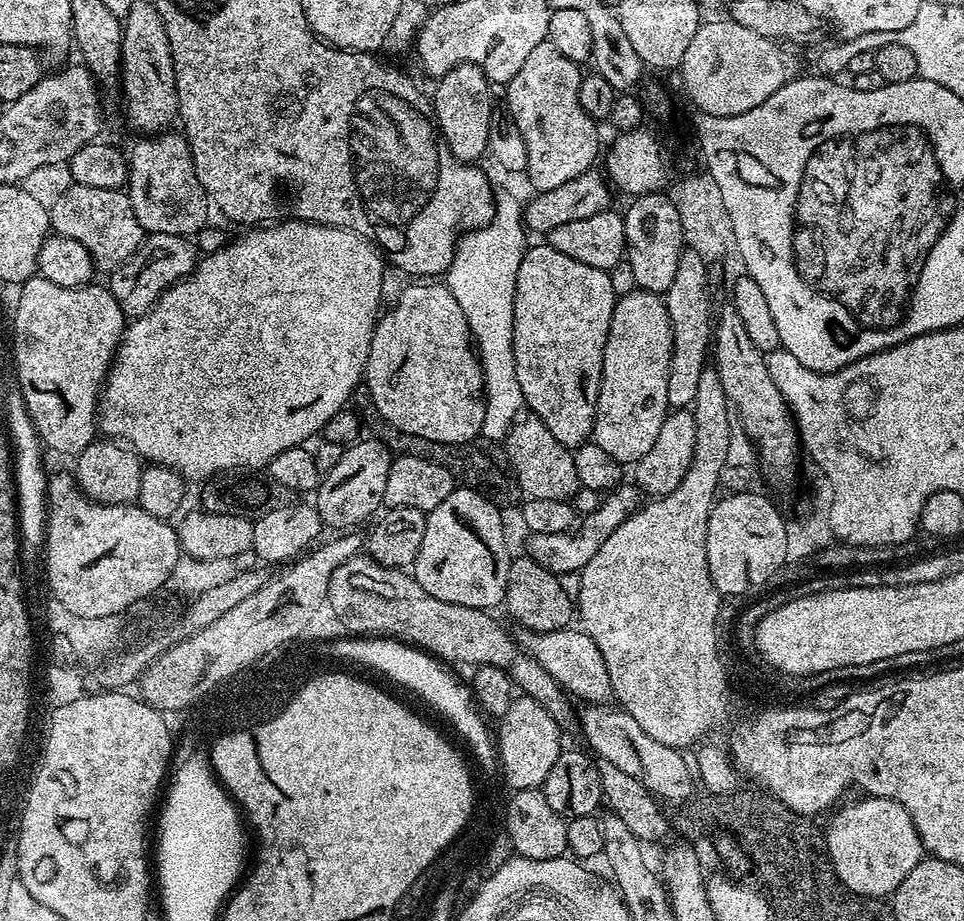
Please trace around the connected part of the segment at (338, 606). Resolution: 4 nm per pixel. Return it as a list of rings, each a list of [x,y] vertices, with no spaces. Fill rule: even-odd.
[[[362,554],[348,559],[331,575],[326,604],[349,633],[397,639],[425,650],[449,666],[498,666],[507,672],[523,695],[533,696],[556,724],[567,726],[571,720],[573,723],[573,701],[560,684],[538,666],[533,656],[520,651],[513,635],[493,617],[493,613],[434,598],[419,586],[415,576],[403,569],[384,567]]]

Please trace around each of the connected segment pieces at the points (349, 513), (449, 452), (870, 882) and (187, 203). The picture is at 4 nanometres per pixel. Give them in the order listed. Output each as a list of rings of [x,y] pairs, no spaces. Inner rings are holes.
[[[361,438],[355,444],[347,445],[334,470],[323,473],[320,486],[314,493],[314,506],[320,515],[321,525],[328,527],[329,524],[336,528],[332,530],[352,530],[363,520],[371,521],[384,504],[386,478],[390,478],[393,459],[394,452],[380,440]]]
[[[415,438],[413,445],[410,448],[411,455],[441,464],[443,468],[450,470],[453,481],[459,482],[463,487],[476,489],[478,494],[485,496],[497,508],[507,510],[511,504],[521,503],[518,478],[510,466],[507,451],[499,443],[477,438],[466,444],[443,444],[426,438]]]
[[[868,796],[857,804],[848,804],[829,824],[826,824],[826,853],[840,882],[860,896],[891,897],[896,887],[920,860],[925,859],[924,844],[910,814],[898,802],[881,796]]]
[[[164,130],[159,134],[148,134],[143,138],[136,138],[132,149],[127,149],[126,159],[128,161],[128,183],[126,191],[132,199],[134,214],[138,222],[144,227],[145,233],[151,234],[174,234],[185,238],[197,235],[209,223],[208,208],[210,212],[210,201],[204,192],[202,182],[198,182],[198,174],[194,170],[192,161],[192,148],[188,144],[188,137],[179,131]]]

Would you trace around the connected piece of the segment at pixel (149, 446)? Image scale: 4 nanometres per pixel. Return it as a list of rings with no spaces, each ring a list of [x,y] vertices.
[[[291,218],[285,224],[272,224],[269,228],[256,226],[245,236],[225,243],[216,252],[207,253],[193,268],[189,276],[172,284],[160,300],[146,314],[135,317],[125,327],[124,336],[104,377],[98,401],[98,428],[105,437],[128,445],[149,465],[172,468],[185,481],[208,480],[219,472],[231,468],[267,469],[268,464],[282,450],[307,445],[312,435],[323,433],[326,422],[345,407],[356,387],[364,380],[364,367],[370,354],[372,334],[381,315],[380,295],[384,292],[386,260],[359,232],[345,228],[332,228],[329,224],[314,224]]]

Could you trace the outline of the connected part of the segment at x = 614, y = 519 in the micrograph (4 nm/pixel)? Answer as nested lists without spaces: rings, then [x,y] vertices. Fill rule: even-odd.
[[[624,482],[620,487],[607,493],[601,499],[600,505],[593,513],[585,515],[570,532],[562,534],[531,534],[527,537],[528,549],[526,555],[534,562],[538,562],[554,573],[578,572],[581,573],[584,567],[598,554],[602,542],[626,522],[626,518],[632,515],[637,508],[641,507],[642,493],[635,483]]]

